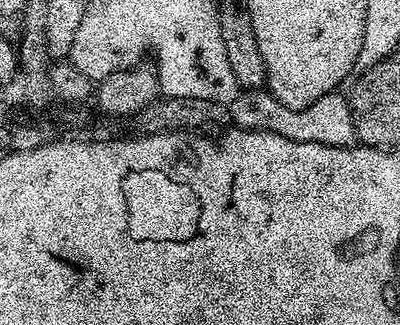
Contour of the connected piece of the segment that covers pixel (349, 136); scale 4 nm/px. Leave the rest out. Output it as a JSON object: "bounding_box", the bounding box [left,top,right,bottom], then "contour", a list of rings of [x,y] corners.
{"bounding_box":[227,88,356,147],"contour":[[[257,88],[253,91],[242,90],[235,101],[228,104],[227,111],[231,115],[232,123],[240,130],[269,131],[276,135],[285,136],[289,140],[300,143],[329,144],[332,147],[349,147],[356,142],[356,131],[352,104],[350,100],[340,96],[340,92],[324,95],[303,111],[292,110],[289,106],[278,104],[268,90]]]}

